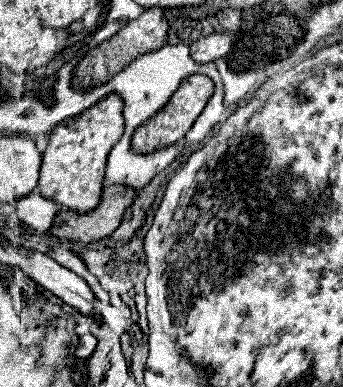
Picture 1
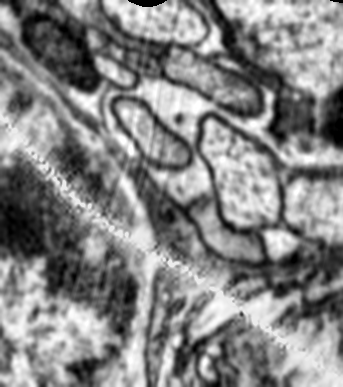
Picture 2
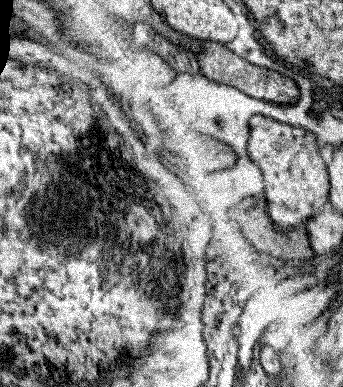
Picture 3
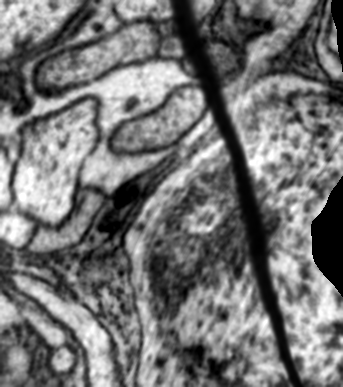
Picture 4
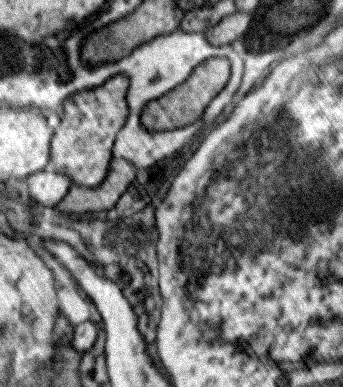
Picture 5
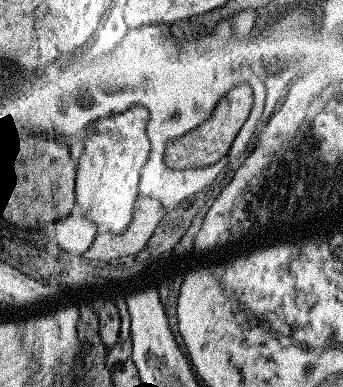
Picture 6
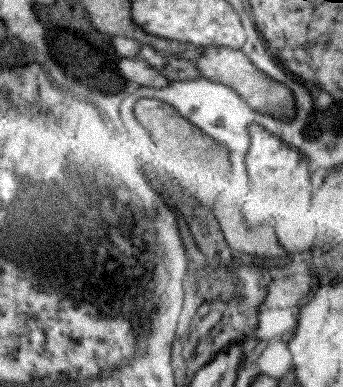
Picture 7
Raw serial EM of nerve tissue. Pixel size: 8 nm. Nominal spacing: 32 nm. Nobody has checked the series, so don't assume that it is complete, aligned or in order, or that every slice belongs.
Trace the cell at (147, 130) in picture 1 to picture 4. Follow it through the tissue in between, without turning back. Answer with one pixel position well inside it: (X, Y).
(157, 132)

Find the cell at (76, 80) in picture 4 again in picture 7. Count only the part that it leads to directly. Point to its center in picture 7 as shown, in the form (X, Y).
(226, 67)

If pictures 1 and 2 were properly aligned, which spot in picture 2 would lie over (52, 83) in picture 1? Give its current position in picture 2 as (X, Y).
(281, 109)

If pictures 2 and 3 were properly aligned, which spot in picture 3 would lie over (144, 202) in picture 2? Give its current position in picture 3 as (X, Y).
(174, 172)

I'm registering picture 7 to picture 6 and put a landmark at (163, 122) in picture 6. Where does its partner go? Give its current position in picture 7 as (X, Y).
(232, 130)

